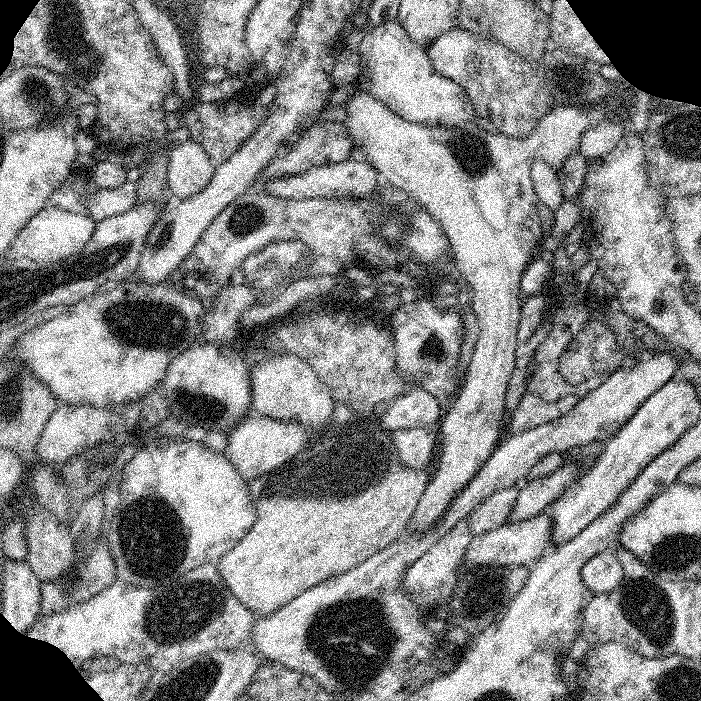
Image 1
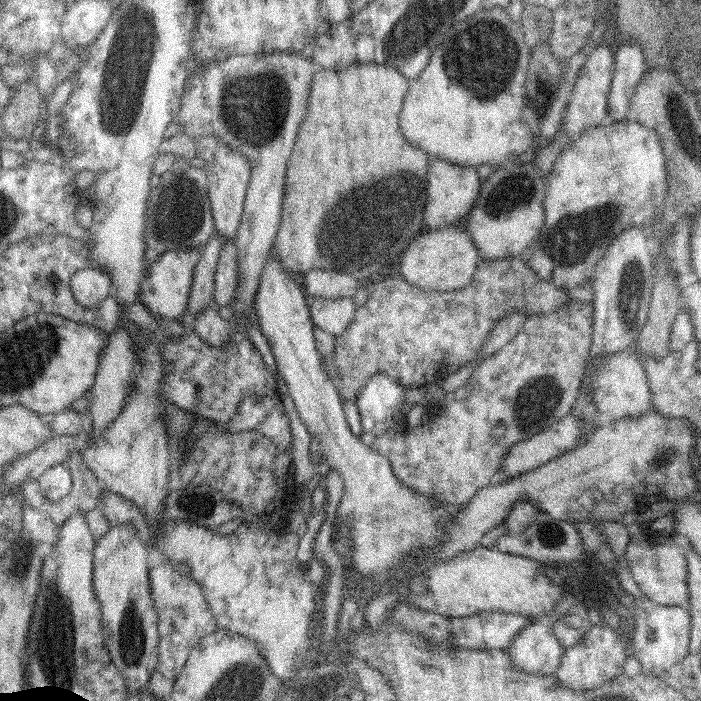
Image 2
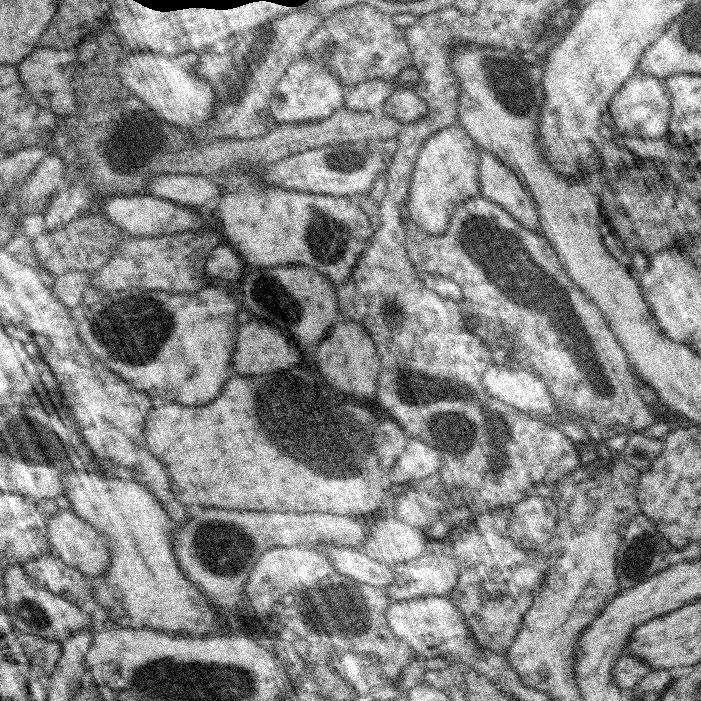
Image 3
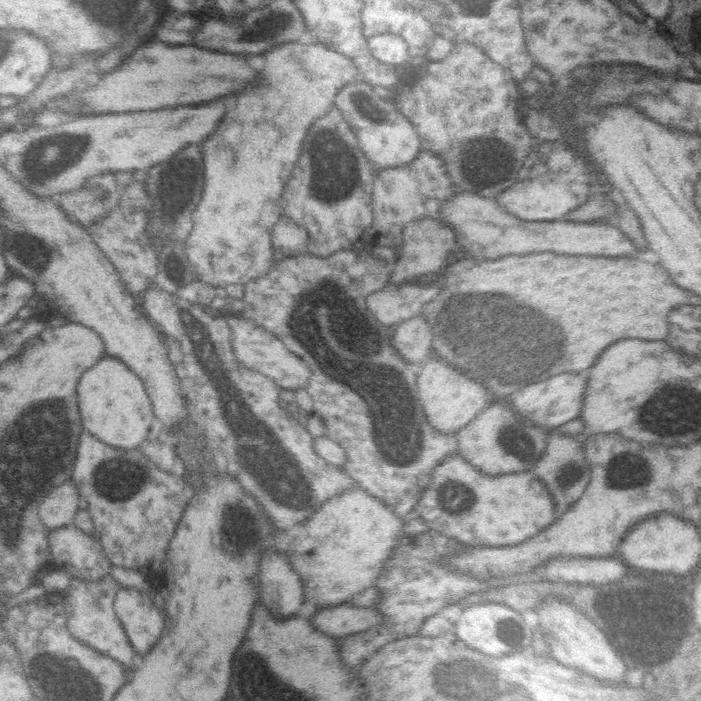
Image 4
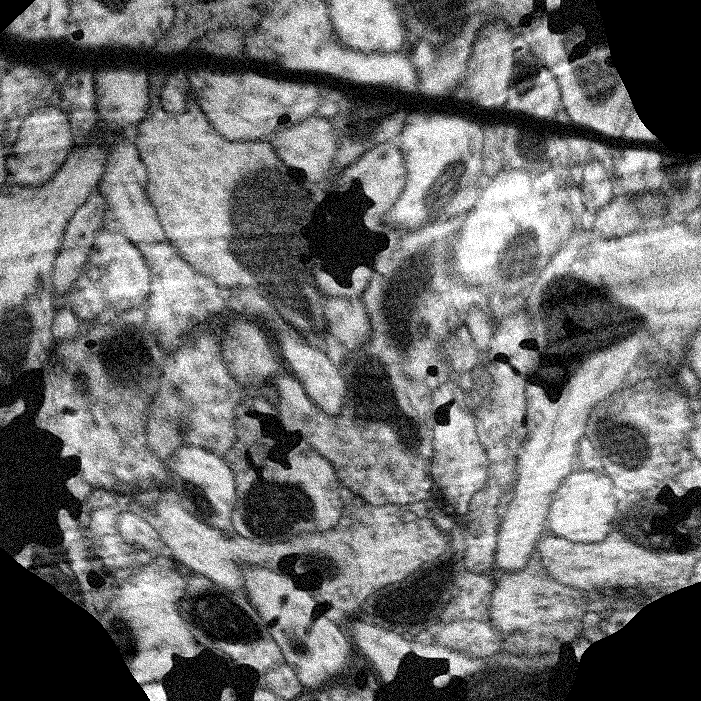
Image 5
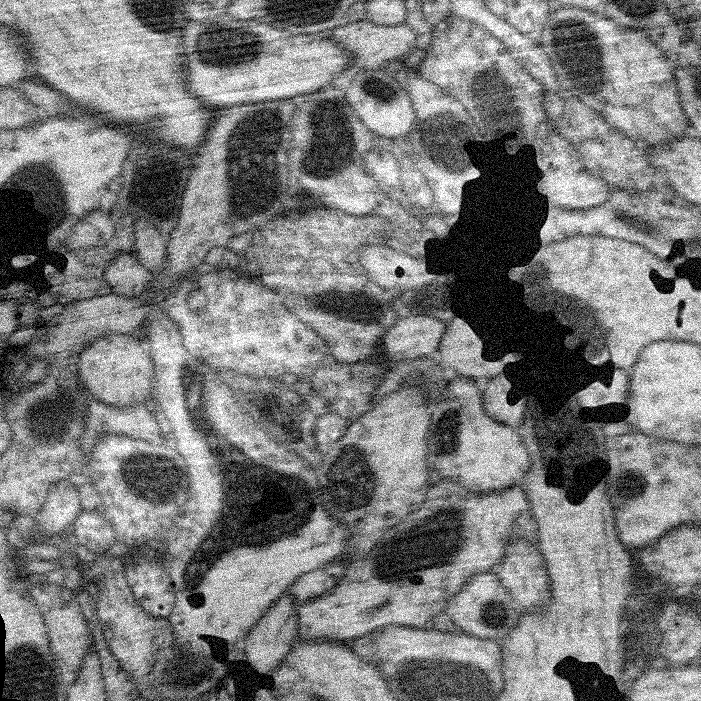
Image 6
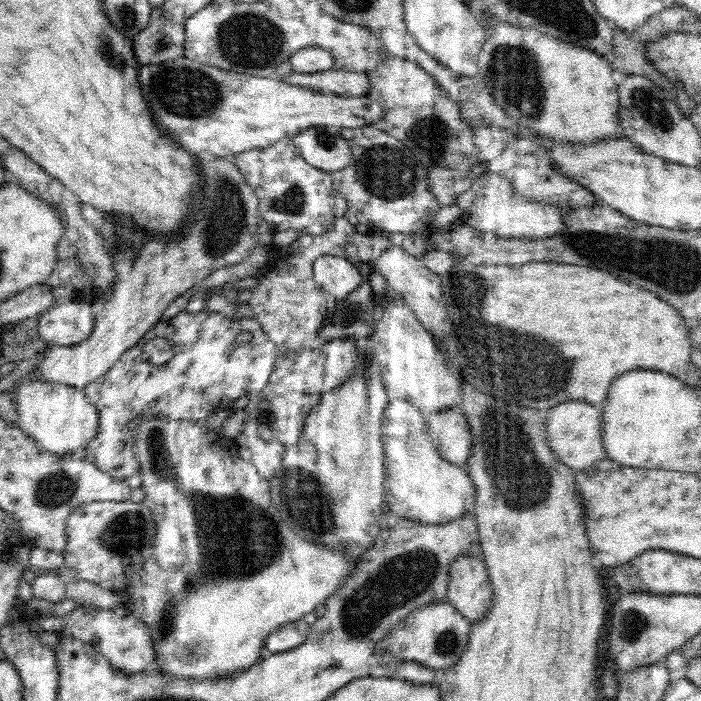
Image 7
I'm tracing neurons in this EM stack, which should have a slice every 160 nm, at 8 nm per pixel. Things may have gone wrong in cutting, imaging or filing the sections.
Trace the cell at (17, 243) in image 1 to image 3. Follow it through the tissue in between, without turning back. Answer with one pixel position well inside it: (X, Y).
(306, 92)

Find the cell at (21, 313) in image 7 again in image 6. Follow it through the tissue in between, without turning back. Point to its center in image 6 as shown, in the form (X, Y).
(98, 228)

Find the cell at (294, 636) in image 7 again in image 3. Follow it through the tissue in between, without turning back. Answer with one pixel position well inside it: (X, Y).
(405, 106)

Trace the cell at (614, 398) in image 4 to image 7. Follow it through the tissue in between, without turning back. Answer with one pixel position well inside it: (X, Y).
(651, 423)

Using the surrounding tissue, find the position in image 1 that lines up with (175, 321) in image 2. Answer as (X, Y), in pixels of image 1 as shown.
(556, 498)

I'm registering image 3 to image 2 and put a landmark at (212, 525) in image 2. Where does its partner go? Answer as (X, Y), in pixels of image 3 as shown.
(645, 549)

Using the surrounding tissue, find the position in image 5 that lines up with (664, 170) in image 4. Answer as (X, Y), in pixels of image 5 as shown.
(41, 194)

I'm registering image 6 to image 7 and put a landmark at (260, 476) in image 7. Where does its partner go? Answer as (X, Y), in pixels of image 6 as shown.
(311, 455)

